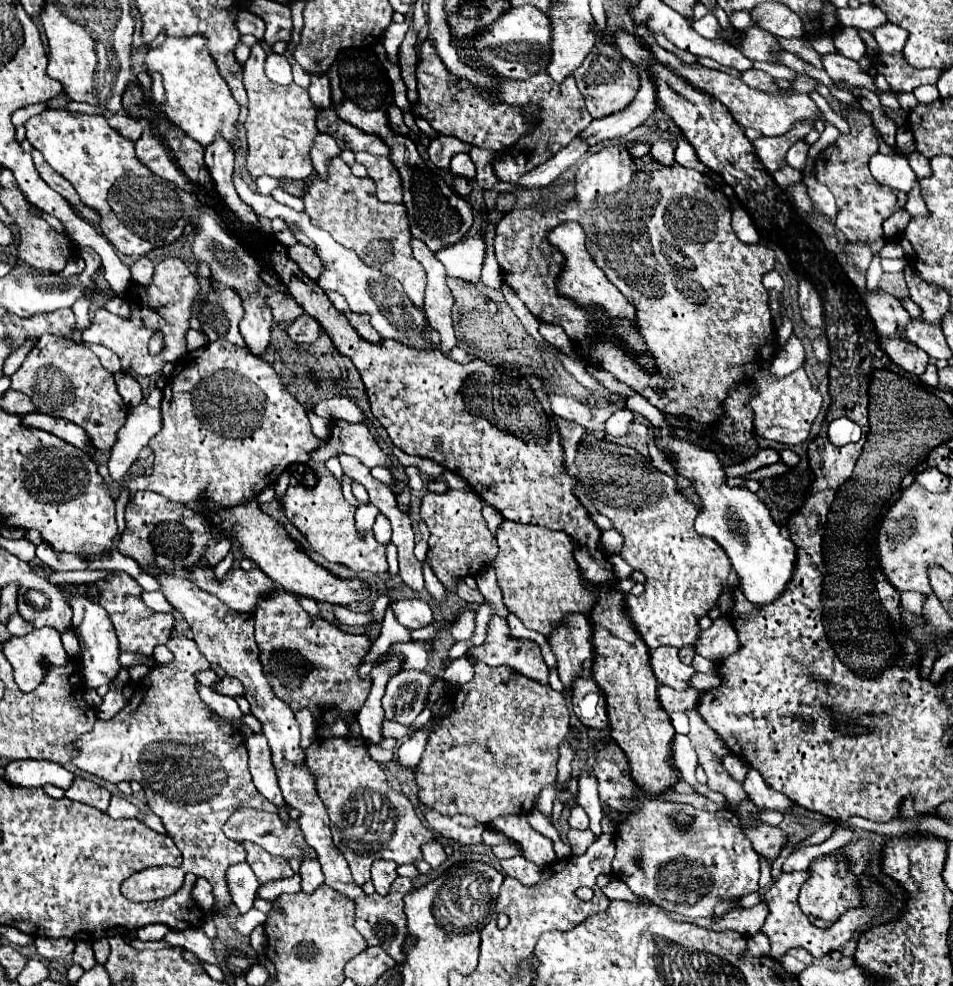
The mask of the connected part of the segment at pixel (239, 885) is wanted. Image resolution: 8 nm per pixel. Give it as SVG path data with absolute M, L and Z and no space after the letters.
M239 862L227 870L227 882L229 882L229 892L233 896L233 904L239 908L241 914L249 912L253 908L255 892L259 888L259 882L249 868L247 862Z

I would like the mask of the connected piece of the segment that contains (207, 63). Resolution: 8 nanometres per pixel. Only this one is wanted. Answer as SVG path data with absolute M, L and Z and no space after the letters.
M205 36L189 38L167 38L157 48L149 50L145 56L145 66L149 72L163 74L165 104L163 112L177 128L181 128L189 138L199 142L203 148L209 146L215 136L225 138L233 148L239 146L237 138L237 116L239 104L235 102L227 82L217 72L215 60L205 48Z

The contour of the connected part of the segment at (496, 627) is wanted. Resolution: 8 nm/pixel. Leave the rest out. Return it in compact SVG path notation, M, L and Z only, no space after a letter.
M493 618L489 622L487 640L479 648L471 648L469 654L489 666L511 666L513 670L537 680L539 684L549 684L549 668L541 658L541 650L535 642L515 638L509 632L507 620Z

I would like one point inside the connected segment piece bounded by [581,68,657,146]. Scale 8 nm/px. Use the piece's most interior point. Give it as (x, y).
(644, 104)

